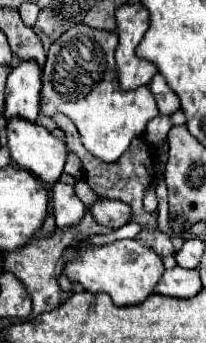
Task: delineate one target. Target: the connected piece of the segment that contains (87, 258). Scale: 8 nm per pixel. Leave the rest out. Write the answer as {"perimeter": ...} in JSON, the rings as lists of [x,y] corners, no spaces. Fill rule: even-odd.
{"perimeter":[[[88,239],[74,245],[76,257],[64,267],[72,283],[80,283],[90,293],[108,293],[116,305],[138,305],[152,291],[164,273],[162,259],[136,239],[122,239],[110,245],[94,245]]]}

